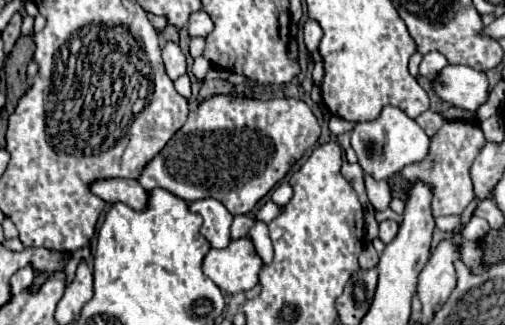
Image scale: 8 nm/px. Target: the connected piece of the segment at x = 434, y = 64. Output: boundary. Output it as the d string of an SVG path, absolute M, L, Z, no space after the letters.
M429 52L423 56L423 62L419 66L419 74L431 82L435 82L441 74L441 70L447 66L447 58L441 52Z

